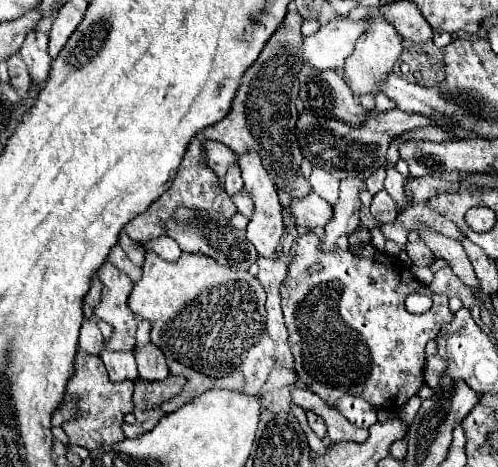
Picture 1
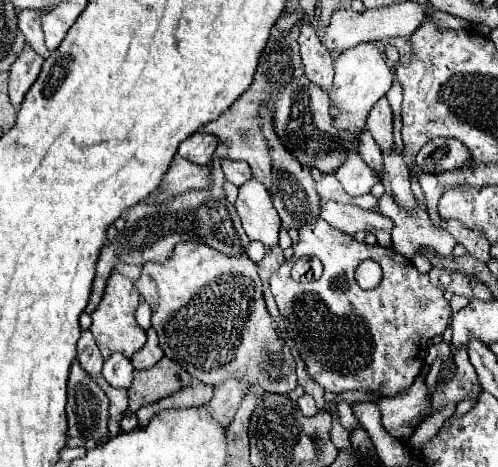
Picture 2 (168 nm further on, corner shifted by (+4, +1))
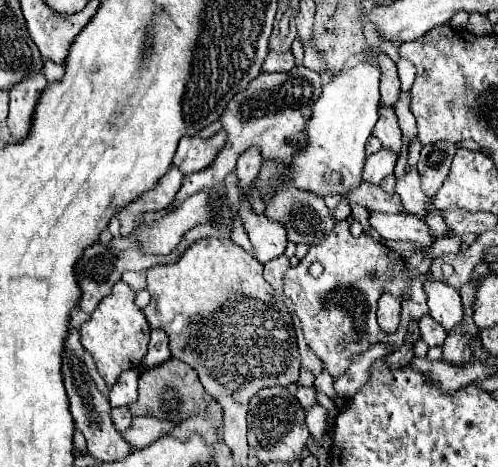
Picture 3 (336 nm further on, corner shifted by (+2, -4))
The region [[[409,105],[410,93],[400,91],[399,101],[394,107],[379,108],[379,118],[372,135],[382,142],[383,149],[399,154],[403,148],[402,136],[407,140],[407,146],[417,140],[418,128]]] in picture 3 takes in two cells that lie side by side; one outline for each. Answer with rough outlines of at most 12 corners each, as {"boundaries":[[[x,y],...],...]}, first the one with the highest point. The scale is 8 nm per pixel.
{"boundaries":[[[400,91],[394,104],[402,136],[411,146],[418,137],[409,109],[410,93]],[[394,107],[379,108],[372,135],[383,149],[403,148]]]}

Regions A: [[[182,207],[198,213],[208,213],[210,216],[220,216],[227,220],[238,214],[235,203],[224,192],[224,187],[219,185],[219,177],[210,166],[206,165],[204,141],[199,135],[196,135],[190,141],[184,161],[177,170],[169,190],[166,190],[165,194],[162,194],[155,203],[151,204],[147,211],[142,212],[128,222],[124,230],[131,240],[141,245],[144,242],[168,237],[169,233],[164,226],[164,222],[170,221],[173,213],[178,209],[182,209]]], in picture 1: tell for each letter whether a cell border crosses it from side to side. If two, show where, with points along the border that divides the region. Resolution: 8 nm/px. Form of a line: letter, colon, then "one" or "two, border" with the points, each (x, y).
A: one

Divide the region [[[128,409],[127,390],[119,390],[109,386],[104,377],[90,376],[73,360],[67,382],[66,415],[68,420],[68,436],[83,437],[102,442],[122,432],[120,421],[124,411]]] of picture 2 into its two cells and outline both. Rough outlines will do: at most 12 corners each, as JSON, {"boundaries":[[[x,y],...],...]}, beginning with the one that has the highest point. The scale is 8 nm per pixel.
{"boundaries":[[[73,360],[68,436],[109,438],[104,389]],[[94,378],[109,399],[109,438],[122,432],[120,421],[128,409],[127,390]]]}

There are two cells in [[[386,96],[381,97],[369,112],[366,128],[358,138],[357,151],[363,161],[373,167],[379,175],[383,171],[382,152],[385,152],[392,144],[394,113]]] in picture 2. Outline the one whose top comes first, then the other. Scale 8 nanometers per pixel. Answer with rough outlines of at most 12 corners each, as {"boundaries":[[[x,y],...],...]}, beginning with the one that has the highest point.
{"boundaries":[[[388,97],[373,105],[366,128],[381,152],[394,144]],[[364,128],[357,140],[360,157],[381,175],[382,152]]]}

